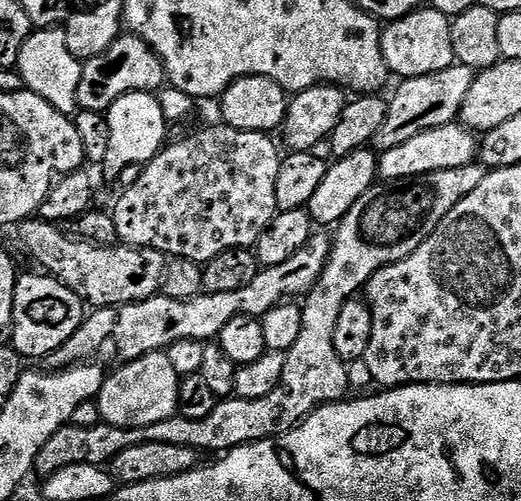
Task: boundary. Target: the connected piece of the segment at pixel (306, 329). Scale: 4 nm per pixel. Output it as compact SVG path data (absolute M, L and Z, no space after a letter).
M473 163L466 167L450 167L446 171L430 171L426 175L407 177L401 181L377 183L366 191L366 195L362 195L362 199L358 199L358 203L354 203L354 207L350 207L350 211L340 220L340 224L335 226L332 254L328 257L328 263L318 283L303 298L300 311L302 331L298 334L298 343L294 343L294 347L288 349L286 371L282 371L282 383L278 383L278 387L274 387L270 395L249 401L238 396L220 399L217 400L214 411L206 415L206 419L186 419L177 415L162 423L150 423L150 427L127 429L103 423L94 427L78 427L69 423L54 431L54 435L50 435L50 439L46 442L46 447L38 451L35 472L37 474L40 472L40 477L45 479L54 475L56 471L62 471L62 467L70 467L74 463L83 461L88 465L107 466L108 462L114 459L114 455L126 451L126 447L138 447L138 443L178 443L178 447L194 447L204 455L208 453L220 455L240 445L249 445L255 441L286 435L294 427L301 425L315 409L320 409L324 405L335 405L337 401L345 400L350 393L348 367L338 355L338 351L334 351L334 326L338 323L338 315L342 312L342 307L347 301L353 300L359 294L356 292L359 289L361 292L367 286L368 280L378 271L382 271L382 267L393 265L414 255L414 251L418 251L418 247L422 247L422 243L426 243L426 239L434 235L442 219L446 219L446 215L450 215L450 211L454 211L454 207L458 207L458 203L462 203L462 199L466 199L466 195L470 195L474 187L478 187L478 183L482 183L485 172L483 165Z

